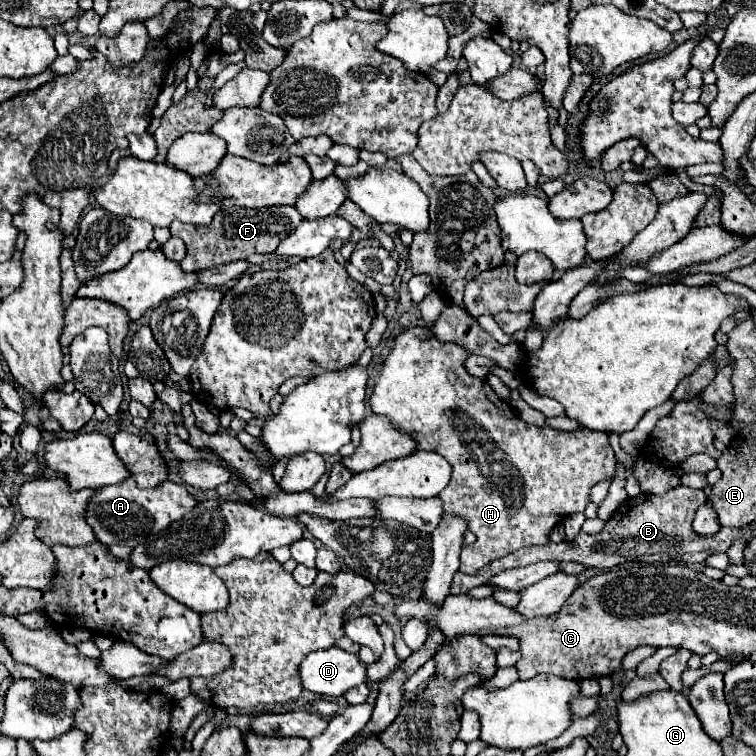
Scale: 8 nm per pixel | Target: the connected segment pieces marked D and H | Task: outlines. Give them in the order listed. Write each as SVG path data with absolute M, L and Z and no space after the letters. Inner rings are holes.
M338 646L308 654L300 664L302 686L322 696L344 696L350 688L368 682L366 664L358 654L350 654Z
M418 326L418 328L410 328L410 330L404 330L396 336L394 340L394 348L392 352L388 354L388 358L384 360L382 364L382 370L380 370L380 376L376 380L376 386L374 386L374 392L372 392L372 398L370 398L370 406L372 406L372 412L374 414L382 414L382 416L388 416L392 420L392 424L396 428L400 428L402 432L408 432L412 434L416 440L418 440L418 448L422 450L434 450L438 454L442 454L454 468L452 472L452 480L448 484L448 488L444 488L438 496L442 498L444 502L444 514L458 514L462 516L466 522L468 522L468 530L472 530L478 540L476 544L472 546L466 546L460 554L460 570L466 572L466 574L474 574L478 572L480 568L484 568L486 564L490 564L492 560L496 558L502 558L506 556L508 552L514 552L522 546L534 546L534 544L548 544L548 534L550 530L562 522L568 514L574 514L574 512L584 512L588 502L590 502L590 488L602 480L608 480L612 474L614 474L614 466L616 466L616 456L614 456L614 450L610 450L610 442L608 442L608 434L598 434L594 430L572 430L572 432L564 432L564 430L554 430L550 426L530 426L526 422L522 422L520 418L516 418L516 412L512 410L510 404L502 402L498 398L498 394L492 390L492 386L482 380L482 378L474 378L472 374L468 374L464 362L470 354L466 354L466 350L462 350L462 346L458 346L456 342L438 342L434 338L434 334L430 334L430 328L428 326Z

